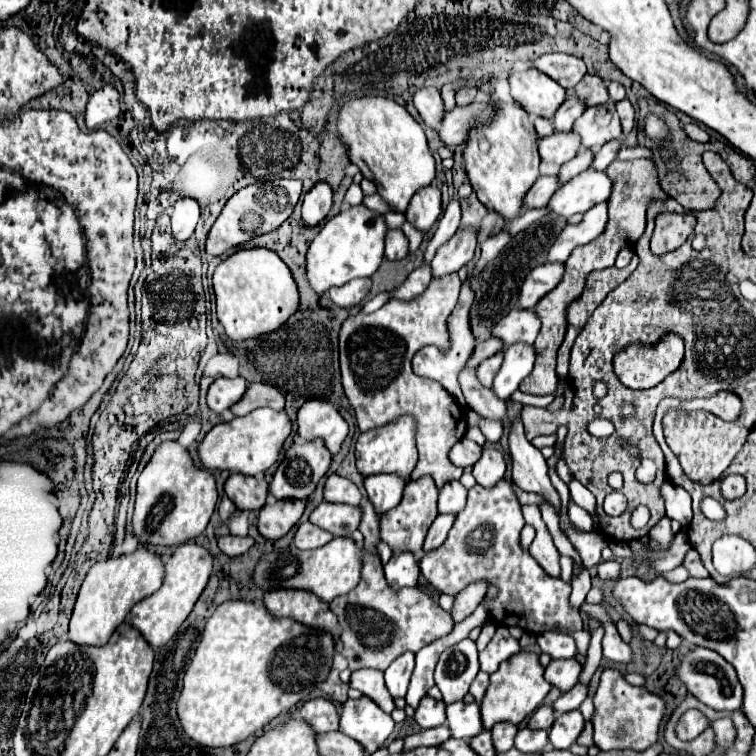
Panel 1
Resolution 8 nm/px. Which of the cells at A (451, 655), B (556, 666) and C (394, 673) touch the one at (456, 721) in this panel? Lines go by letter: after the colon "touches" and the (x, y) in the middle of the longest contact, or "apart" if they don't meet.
A: touches (454, 701)
B: apart
C: apart

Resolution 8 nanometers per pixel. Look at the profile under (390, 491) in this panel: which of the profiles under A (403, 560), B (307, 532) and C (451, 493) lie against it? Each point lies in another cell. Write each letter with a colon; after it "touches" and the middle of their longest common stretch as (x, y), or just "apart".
A: apart
B: apart
C: apart

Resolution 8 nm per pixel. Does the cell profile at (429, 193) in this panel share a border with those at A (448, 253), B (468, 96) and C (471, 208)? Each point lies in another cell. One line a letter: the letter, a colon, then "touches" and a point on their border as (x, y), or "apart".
A: apart
B: apart
C: apart

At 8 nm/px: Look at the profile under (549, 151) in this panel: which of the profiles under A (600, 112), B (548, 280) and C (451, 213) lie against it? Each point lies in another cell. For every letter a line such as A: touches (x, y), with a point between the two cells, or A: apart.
A: touches (579, 137)
B: apart
C: apart

